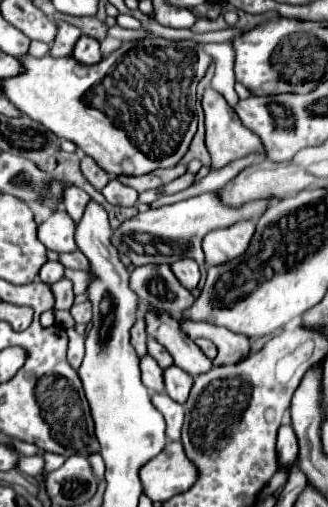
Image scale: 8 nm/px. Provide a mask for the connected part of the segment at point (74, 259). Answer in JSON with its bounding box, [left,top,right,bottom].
[60,251,92,277]

